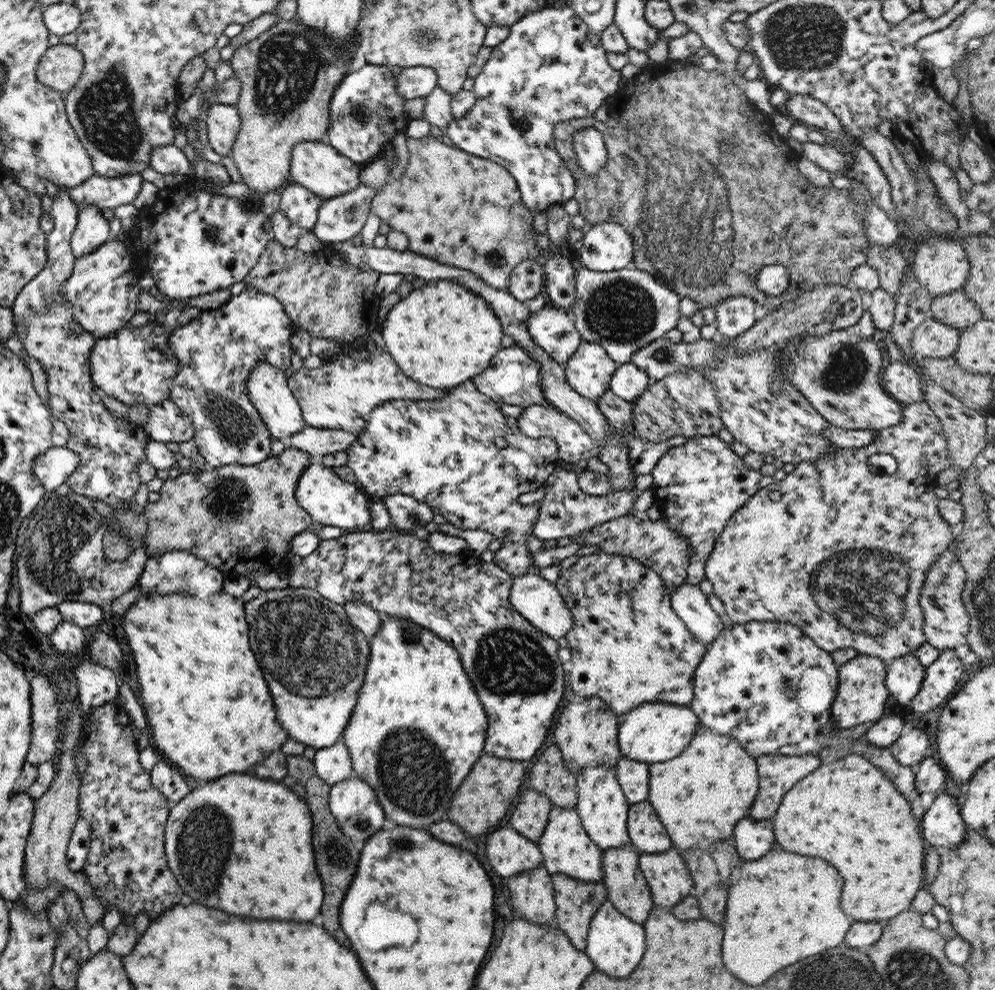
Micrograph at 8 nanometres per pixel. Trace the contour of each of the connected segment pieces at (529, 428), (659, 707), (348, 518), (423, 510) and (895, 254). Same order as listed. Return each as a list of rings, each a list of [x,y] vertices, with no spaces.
[[[539,404],[527,406],[516,418],[516,423],[525,436],[531,438],[551,437],[558,445],[558,462],[575,464],[578,460],[597,457],[602,450],[598,440],[591,438],[580,424],[551,406],[539,406]]]
[[[644,702],[630,708],[620,716],[617,725],[617,744],[622,759],[644,764],[655,764],[679,756],[691,740],[694,730],[700,726],[693,711],[686,705]]]
[[[318,460],[309,463],[299,475],[294,497],[312,522],[323,526],[336,526],[349,530],[349,528],[361,528],[370,521],[369,505],[372,499],[363,493],[355,482],[341,480],[330,467],[322,465]]]
[[[406,494],[387,495],[377,500],[387,511],[391,528],[401,532],[414,532],[418,528],[424,528],[434,514],[426,504]]]
[[[869,242],[866,250],[866,263],[875,270],[879,288],[896,297],[903,280],[903,272],[907,269],[907,262],[901,256],[897,247],[882,247]]]

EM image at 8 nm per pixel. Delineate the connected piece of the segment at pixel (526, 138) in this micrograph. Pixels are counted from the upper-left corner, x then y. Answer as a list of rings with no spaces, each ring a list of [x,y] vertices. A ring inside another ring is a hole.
[[[551,6],[527,13],[509,26],[508,30],[507,38],[491,49],[489,58],[483,64],[481,71],[477,76],[473,77],[474,81],[471,91],[474,92],[476,98],[474,105],[463,116],[453,118],[443,132],[447,134],[447,138],[450,138],[451,142],[459,150],[473,156],[478,156],[479,158],[490,160],[500,167],[503,167],[515,179],[522,203],[534,213],[546,212],[548,208],[560,205],[560,203],[573,197],[575,188],[573,175],[561,160],[561,157],[557,154],[554,147],[552,132],[554,131],[555,125],[564,120],[591,117],[595,109],[599,108],[602,103],[605,103],[607,97],[612,99],[613,94],[619,90],[618,82],[621,81],[621,78],[619,71],[610,68],[605,62],[606,50],[599,42],[599,36],[593,36],[588,26],[573,12],[571,6],[559,8]]]

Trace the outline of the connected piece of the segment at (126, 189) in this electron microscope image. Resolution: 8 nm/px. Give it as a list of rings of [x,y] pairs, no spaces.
[[[139,173],[123,175],[117,178],[91,175],[81,184],[67,191],[68,197],[79,208],[94,204],[97,208],[111,208],[131,204],[142,182]]]

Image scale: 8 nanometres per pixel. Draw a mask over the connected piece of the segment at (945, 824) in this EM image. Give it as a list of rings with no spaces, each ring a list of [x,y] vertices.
[[[937,793],[923,818],[921,832],[931,846],[942,846],[946,849],[956,847],[965,836],[967,826],[962,821],[960,802],[954,796]]]

